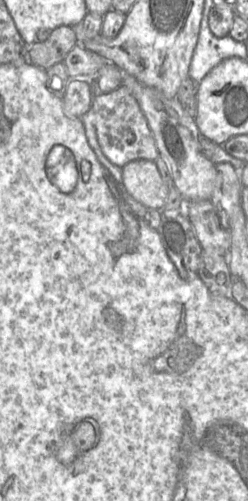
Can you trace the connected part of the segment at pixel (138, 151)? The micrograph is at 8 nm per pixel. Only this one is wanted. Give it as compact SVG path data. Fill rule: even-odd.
M121 85L109 93L94 96L91 107L95 116L98 143L112 164L124 167L134 160L155 160L159 156L147 120L136 99L125 86Z

